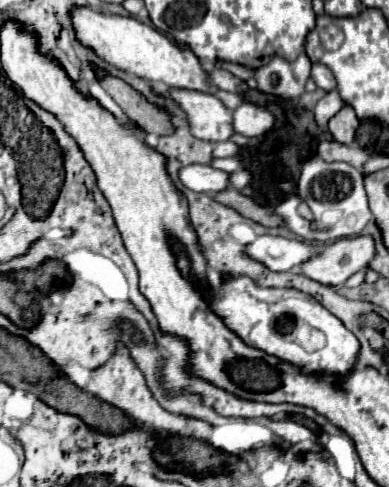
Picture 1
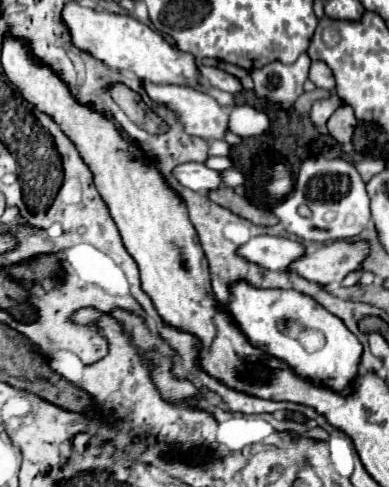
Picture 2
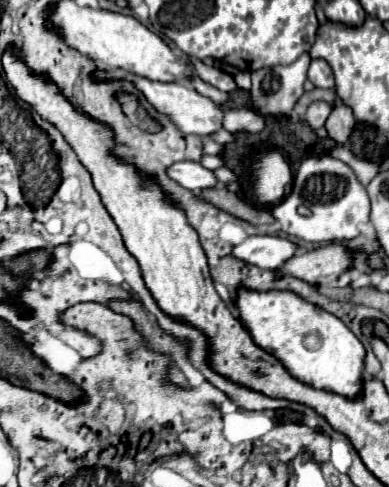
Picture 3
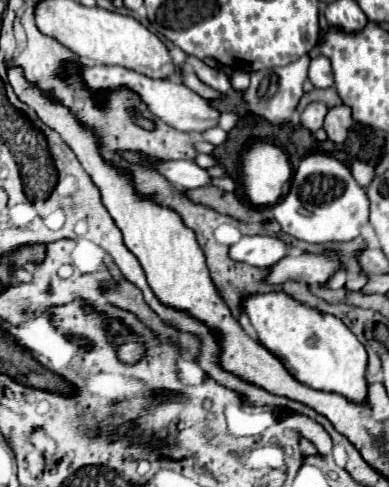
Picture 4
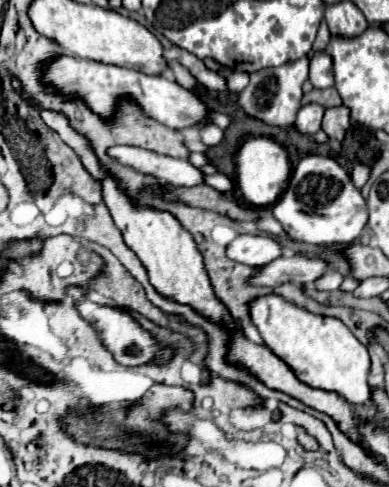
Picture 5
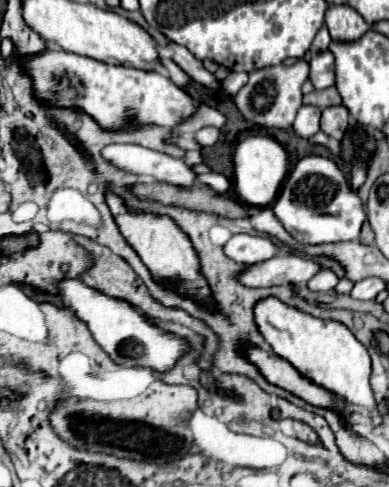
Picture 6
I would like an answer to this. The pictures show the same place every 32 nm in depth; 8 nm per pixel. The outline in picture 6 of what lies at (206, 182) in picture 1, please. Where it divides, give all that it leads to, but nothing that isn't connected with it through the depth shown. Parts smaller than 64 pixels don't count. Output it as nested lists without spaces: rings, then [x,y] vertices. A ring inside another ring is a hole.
[[[108,144],[102,148],[102,156],[116,168],[140,178],[168,182],[174,186],[192,186],[196,180],[196,174],[184,160],[138,144]]]

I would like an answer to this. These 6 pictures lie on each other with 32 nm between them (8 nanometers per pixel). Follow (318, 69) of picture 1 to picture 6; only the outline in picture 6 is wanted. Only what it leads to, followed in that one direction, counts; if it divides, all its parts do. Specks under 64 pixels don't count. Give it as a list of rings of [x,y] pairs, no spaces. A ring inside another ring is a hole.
[[[330,50],[316,54],[310,60],[310,82],[314,88],[330,88],[336,82],[334,76],[334,54]]]

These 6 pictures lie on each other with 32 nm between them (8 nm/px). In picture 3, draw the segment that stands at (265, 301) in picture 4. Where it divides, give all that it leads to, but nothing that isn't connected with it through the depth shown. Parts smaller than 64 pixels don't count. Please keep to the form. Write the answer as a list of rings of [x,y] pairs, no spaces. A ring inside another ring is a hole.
[[[240,288],[234,308],[248,324],[252,340],[266,352],[272,352],[272,356],[276,356],[294,378],[308,386],[336,392],[346,398],[362,396],[366,350],[340,318],[308,304],[306,300],[300,300],[300,296],[292,296],[292,292],[248,292]],[[308,334],[320,336],[318,348],[306,348],[304,340]]]

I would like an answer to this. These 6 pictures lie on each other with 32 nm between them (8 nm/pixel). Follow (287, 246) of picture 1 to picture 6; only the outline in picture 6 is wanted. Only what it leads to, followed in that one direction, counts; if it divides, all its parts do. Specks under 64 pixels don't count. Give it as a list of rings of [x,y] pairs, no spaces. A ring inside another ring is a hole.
[[[234,234],[224,244],[224,254],[240,264],[254,264],[260,260],[268,260],[276,256],[276,246],[264,236],[252,234]]]

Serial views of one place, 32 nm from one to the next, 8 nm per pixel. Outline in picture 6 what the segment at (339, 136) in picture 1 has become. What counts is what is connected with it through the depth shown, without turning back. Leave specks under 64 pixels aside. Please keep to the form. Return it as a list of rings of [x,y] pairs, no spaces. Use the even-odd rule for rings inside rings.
[[[330,106],[322,110],[320,130],[330,138],[342,140],[344,130],[348,128],[348,110],[344,106]]]

